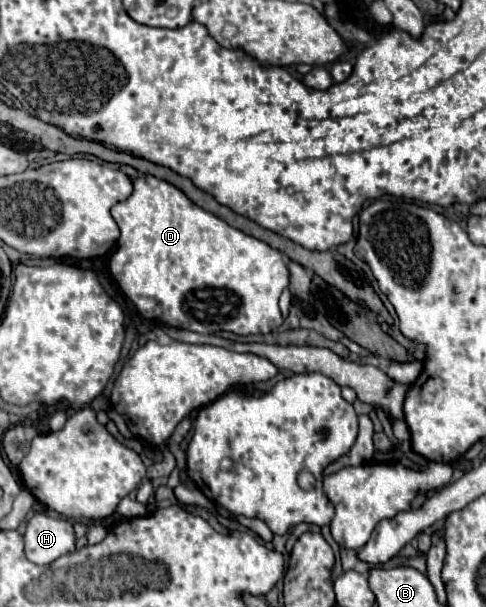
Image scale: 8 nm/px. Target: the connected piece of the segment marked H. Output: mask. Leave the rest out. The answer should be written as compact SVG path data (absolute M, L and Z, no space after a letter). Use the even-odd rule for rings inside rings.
M38 512L24 532L26 558L38 566L52 564L60 556L76 550L74 526L58 516Z

